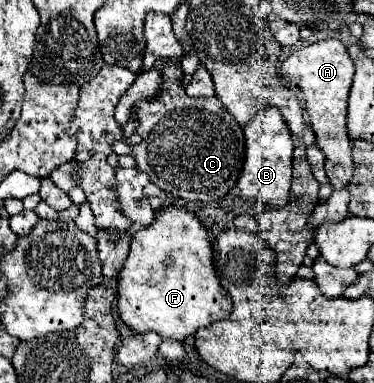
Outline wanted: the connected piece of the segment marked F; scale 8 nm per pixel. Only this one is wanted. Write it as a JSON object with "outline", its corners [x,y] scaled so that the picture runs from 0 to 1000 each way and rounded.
{"outline":[[[428,540],[412,577],[353,614],[348,661],[316,734],[321,833],[364,869],[417,864],[428,880],[492,890],[535,854],[615,822],[610,760],[588,744],[567,681],[567,634],[535,572],[481,540]]]}

